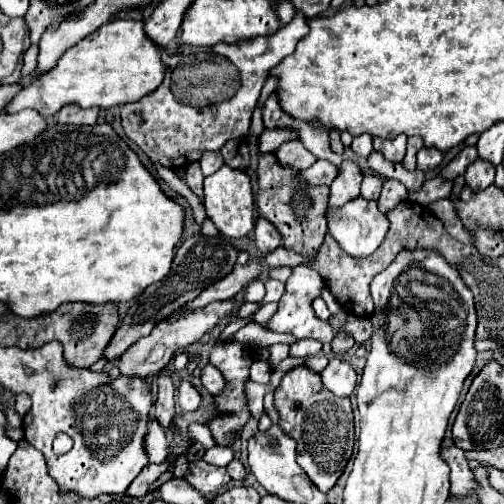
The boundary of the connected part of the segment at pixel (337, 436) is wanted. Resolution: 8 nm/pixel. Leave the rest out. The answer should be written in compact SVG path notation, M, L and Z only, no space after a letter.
M307 365L287 371L275 389L275 405L279 409L279 427L297 443L297 463L309 479L327 493L335 487L337 479L353 455L355 429L353 409L349 397L335 397L321 381L321 375Z

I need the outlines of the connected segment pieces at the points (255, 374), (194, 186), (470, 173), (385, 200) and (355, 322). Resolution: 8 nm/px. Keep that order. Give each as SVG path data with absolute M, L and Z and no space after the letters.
M255 361L251 367L251 381L267 385L271 381L271 367L265 361Z
M191 163L191 165L187 167L185 183L187 183L189 189L203 201L203 175L201 175L201 169L199 169L199 163Z
M475 159L465 169L465 183L469 187L473 187L473 191L489 187L493 183L493 179L495 179L495 167L485 159Z
M387 179L385 183L383 183L383 188L379 197L379 209L383 211L383 213L387 213L387 211L391 211L393 207L397 207L399 203L403 203L403 201L407 201L407 189L399 183L399 181L395 181L395 179Z
M349 315L343 331L349 331L357 339L357 343L365 343L369 339L369 335L373 333L373 327L371 327L369 319L357 319L357 317Z

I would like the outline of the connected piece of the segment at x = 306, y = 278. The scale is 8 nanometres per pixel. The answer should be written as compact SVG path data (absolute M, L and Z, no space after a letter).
M309 265L293 267L291 277L285 281L285 293L283 293L281 301L277 303L279 307L277 307L275 315L269 319L269 323L265 327L269 331L277 331L277 333L291 333L297 339L305 339L307 337L307 339L319 339L323 343L331 343L331 339L335 337L333 329L329 327L327 321L319 321L315 311L313 311L313 307L311 307L311 301L315 297L319 297L321 289L325 287L325 281L321 283L321 279L323 277L315 269L311 269Z

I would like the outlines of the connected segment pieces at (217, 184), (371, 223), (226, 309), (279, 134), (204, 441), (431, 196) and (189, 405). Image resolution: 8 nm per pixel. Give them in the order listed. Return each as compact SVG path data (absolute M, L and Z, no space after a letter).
M223 165L217 173L205 179L205 213L215 227L233 239L241 239L253 231L255 225L255 197L251 189L251 177L245 171Z
M361 197L345 203L345 207L339 207L337 211L327 211L327 223L329 223L329 233L337 239L341 249L353 257L369 257L383 243L389 229L389 221L377 209L377 203Z
M229 299L225 303L211 303L209 307L205 307L205 311L189 311L189 315L177 315L177 319L165 319L165 321L157 323L157 327L147 337L141 337L135 345L131 345L119 357L117 367L119 367L121 375L141 377L141 379L147 375L157 375L163 367L167 367L167 363L173 359L177 349L185 349L185 347L193 345L195 341L199 341L207 331L215 329L219 325L219 321L229 317L235 309L237 307L235 307L233 299Z
M265 131L265 135L259 137L259 145L257 145L257 151L259 153L273 153L281 143L285 141L293 141L297 139L295 135L289 135L289 131Z
M189 423L189 431L187 431L187 435L189 435L191 441L201 443L205 449L211 449L211 447L213 447L211 433L209 433L209 429L207 429L203 423Z
M440 174L429 179L421 191L415 191L415 193L409 193L409 201L419 201L421 205L429 205L437 199L445 199L449 197L453 189L453 182L446 181Z
M181 381L179 385L179 395L177 395L177 403L185 409L185 411L195 411L201 403L201 397L197 393L197 389L189 383L189 381Z

